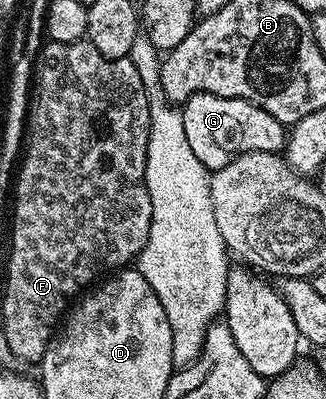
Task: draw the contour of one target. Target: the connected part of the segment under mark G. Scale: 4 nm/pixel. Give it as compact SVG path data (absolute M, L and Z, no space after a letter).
M198 93L180 108L183 129L195 157L203 161L210 172L227 165L237 155L252 151L280 152L287 142L286 124L280 123L271 113L246 99L228 99L211 93Z

